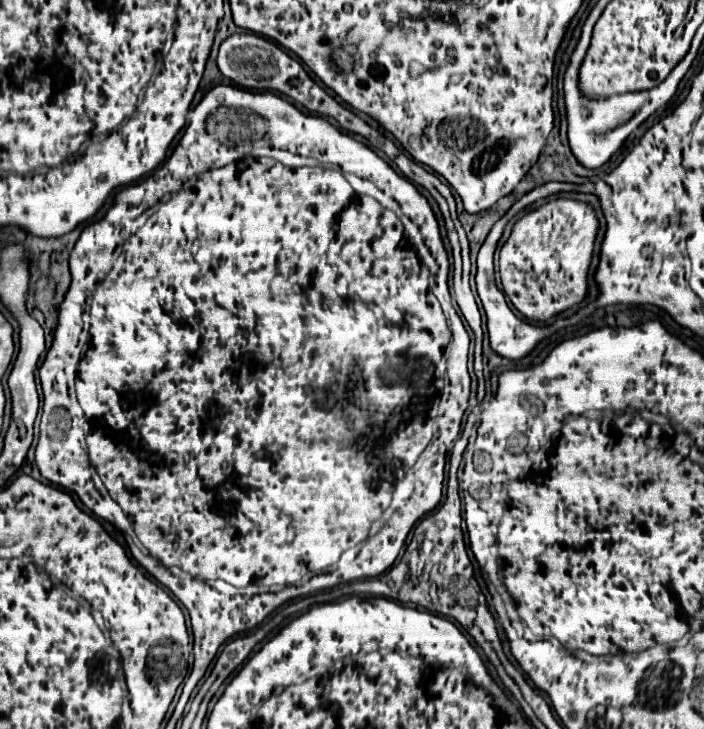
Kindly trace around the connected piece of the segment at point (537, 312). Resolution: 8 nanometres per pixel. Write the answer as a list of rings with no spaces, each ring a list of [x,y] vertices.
[[[552,198],[540,208],[524,214],[512,228],[510,238],[500,250],[500,280],[504,294],[514,308],[530,322],[546,322],[556,314],[584,302],[588,296],[588,270],[598,236],[598,218],[588,202],[572,198]]]

